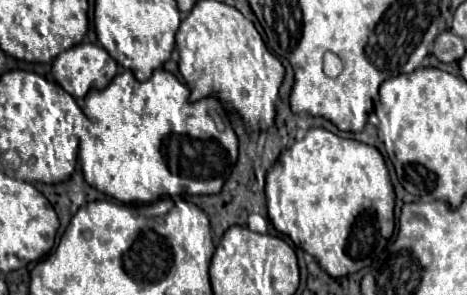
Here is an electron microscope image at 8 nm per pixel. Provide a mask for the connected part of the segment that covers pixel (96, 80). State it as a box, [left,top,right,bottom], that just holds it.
[53,44,117,100]

